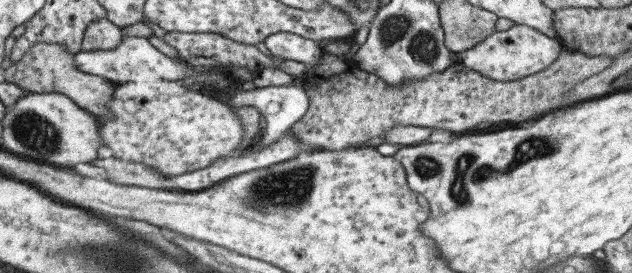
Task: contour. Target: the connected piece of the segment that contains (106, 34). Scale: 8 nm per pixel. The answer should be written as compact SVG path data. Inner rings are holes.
M106 18L90 22L81 41L81 51L111 51L121 42L123 35L118 26Z

